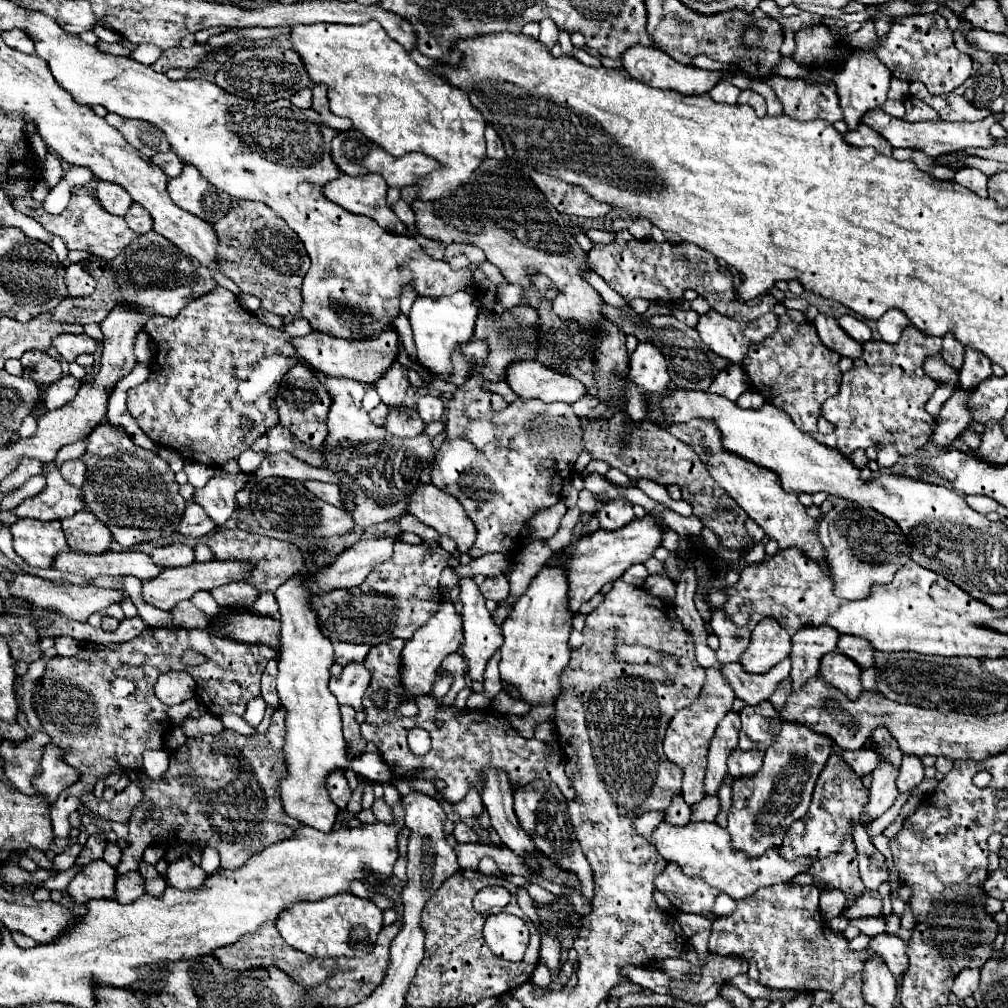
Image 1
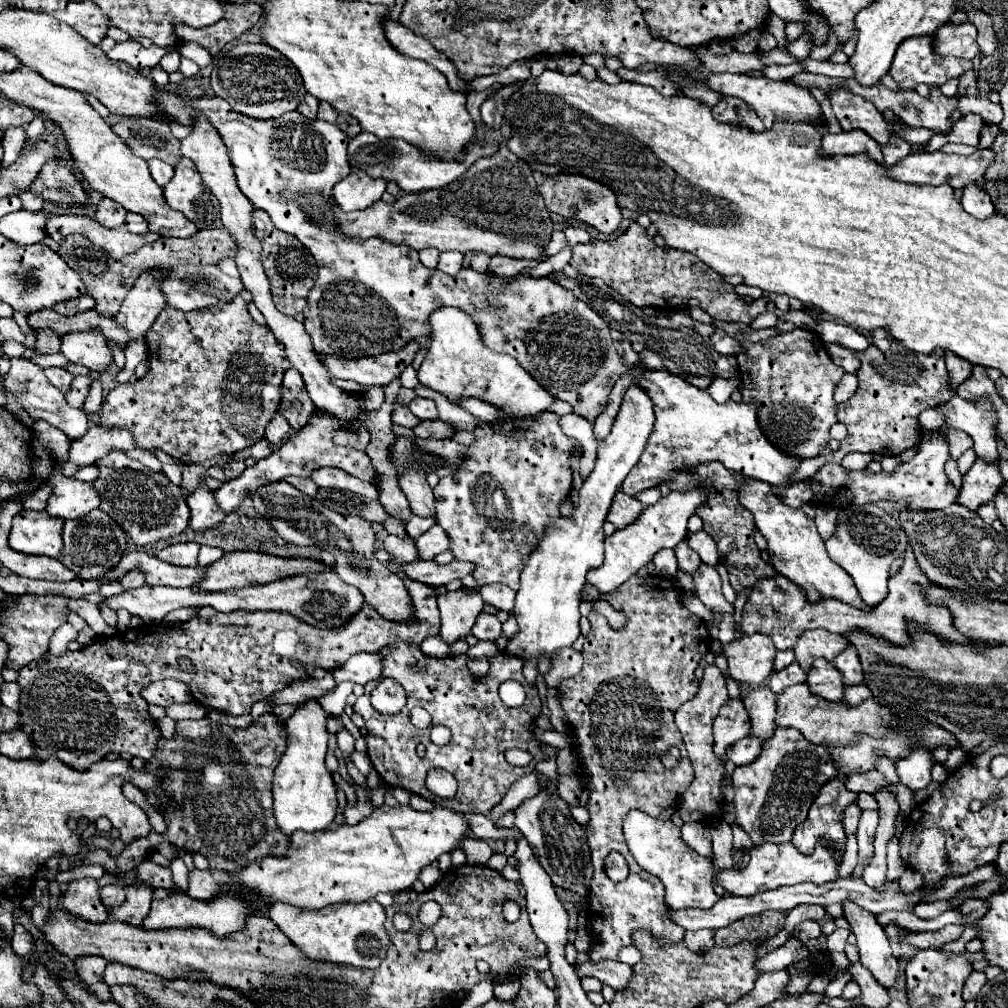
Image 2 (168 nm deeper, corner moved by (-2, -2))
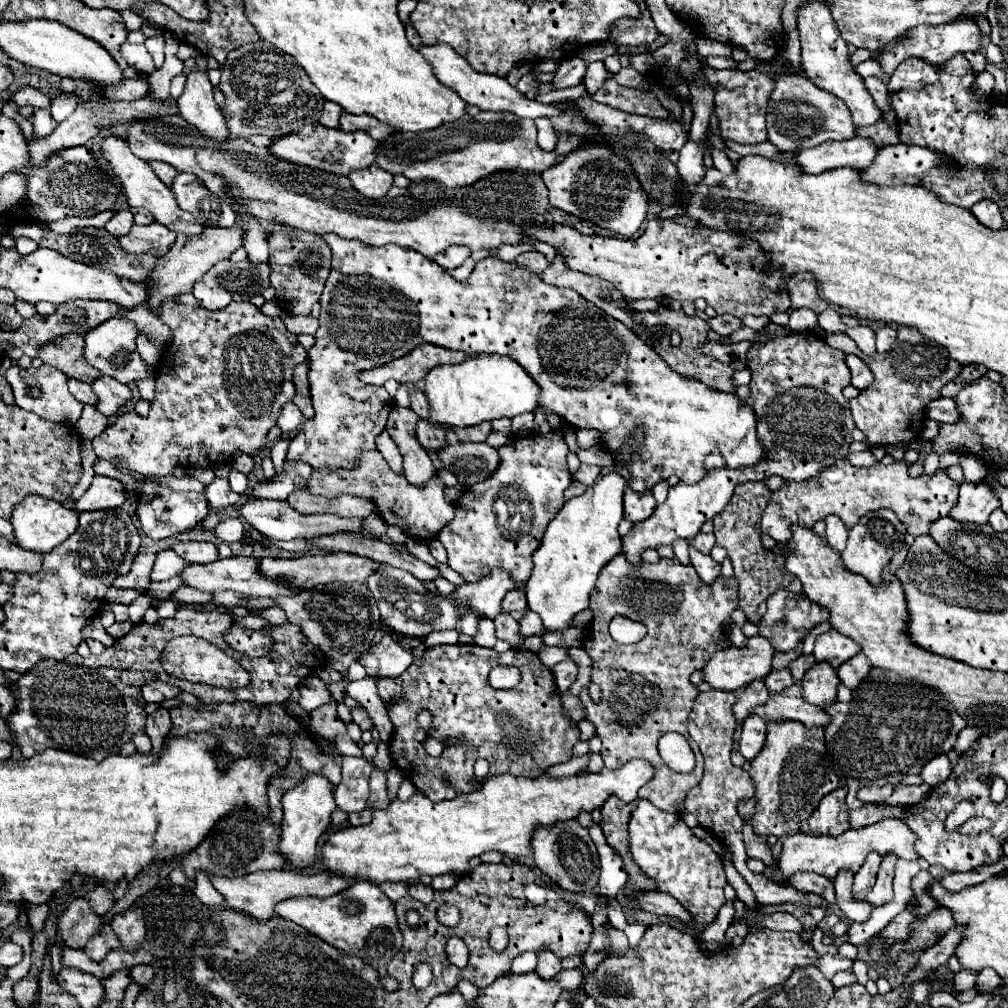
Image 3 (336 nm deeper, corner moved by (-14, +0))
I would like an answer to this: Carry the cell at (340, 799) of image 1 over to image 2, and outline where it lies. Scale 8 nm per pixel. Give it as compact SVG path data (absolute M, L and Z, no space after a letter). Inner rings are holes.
M340 730L340 732L336 734L336 740L338 740L340 752L342 752L346 758L350 758L352 752L354 752L354 738L348 734L348 730Z

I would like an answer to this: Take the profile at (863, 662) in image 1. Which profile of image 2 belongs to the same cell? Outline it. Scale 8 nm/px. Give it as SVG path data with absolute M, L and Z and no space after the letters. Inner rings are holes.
M848 644L848 648L844 652L840 652L832 664L844 674L844 684L846 686L860 684L864 680L864 672L860 668L860 658L858 658L856 646Z

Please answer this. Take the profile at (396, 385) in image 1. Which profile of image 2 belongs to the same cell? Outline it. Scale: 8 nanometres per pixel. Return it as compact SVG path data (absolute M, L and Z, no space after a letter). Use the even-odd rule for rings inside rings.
M396 404L394 410L392 410L392 422L400 424L400 426L406 426L406 428L412 428L420 420L416 416L412 416L412 412L410 412L410 408L406 404Z

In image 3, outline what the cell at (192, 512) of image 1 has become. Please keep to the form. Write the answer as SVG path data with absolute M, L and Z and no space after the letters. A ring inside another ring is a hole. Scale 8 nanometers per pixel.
M214 478L214 482L204 490L204 496L208 500L208 506L214 510L232 506L240 500L240 496L236 492L232 492L228 478Z

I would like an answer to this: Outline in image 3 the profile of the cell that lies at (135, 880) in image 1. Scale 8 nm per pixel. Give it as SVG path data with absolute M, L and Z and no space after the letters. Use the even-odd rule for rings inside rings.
M96 886L94 890L86 892L84 896L88 898L92 912L96 912L96 914L100 914L100 916L106 914L106 912L114 906L114 902L112 902L112 892L110 892L108 888L104 888L104 886Z

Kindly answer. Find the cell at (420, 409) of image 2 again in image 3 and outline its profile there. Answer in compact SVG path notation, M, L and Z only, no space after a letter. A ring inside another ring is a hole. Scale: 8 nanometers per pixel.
M410 392L410 408L418 414L418 418L428 418L428 400L424 398L424 392Z

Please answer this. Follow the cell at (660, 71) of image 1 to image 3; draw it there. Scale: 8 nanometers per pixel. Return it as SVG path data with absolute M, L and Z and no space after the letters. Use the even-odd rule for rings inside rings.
M782 74L776 80L776 90L772 92L772 120L768 124L768 140L780 150L780 152L796 152L800 148L812 148L826 140L850 140L856 136L856 124L852 122L850 110L836 98L834 94L828 94L826 90L820 90L818 86L812 86L804 76L798 74Z

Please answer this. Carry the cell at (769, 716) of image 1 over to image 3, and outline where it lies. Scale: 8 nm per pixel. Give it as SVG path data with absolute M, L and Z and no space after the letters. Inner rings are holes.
M780 668L780 670L772 670L766 678L764 678L770 694L776 694L776 692L782 692L784 688L792 686L794 684L794 678L790 674L788 668Z

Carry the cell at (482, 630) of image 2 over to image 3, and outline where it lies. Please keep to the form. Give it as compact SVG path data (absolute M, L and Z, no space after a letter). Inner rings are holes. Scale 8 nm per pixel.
M500 612L496 618L494 618L494 624L496 624L496 638L508 642L512 648L518 648L522 646L522 634L520 634L520 626L518 622L506 614L506 612Z

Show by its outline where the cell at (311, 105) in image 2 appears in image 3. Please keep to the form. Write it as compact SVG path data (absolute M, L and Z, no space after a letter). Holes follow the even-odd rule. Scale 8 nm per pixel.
M326 102L320 116L320 124L326 128L340 128L340 114L342 106L336 106L336 102Z

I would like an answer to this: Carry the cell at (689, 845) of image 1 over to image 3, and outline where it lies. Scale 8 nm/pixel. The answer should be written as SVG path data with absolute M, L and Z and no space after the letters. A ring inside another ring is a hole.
M888 818L884 822L878 822L876 826L868 826L862 830L850 828L840 836L794 834L794 836L788 836L784 840L778 864L780 864L784 878L788 878L796 872L816 872L816 874L822 874L822 876L832 880L840 868L848 868L848 870L858 872L862 868L862 864L866 862L866 856L870 852L876 852L880 858L892 854L896 858L904 858L904 860L918 860L920 856L914 850L916 840L918 840L916 834L904 822L894 820L894 818Z

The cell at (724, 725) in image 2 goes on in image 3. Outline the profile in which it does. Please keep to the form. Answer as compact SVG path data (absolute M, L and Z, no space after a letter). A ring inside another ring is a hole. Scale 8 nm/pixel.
M754 680L748 686L744 686L744 690L738 694L738 700L734 704L736 720L744 722L750 716L750 710L764 704L768 700L768 696L770 696L770 692L764 686L764 680Z

